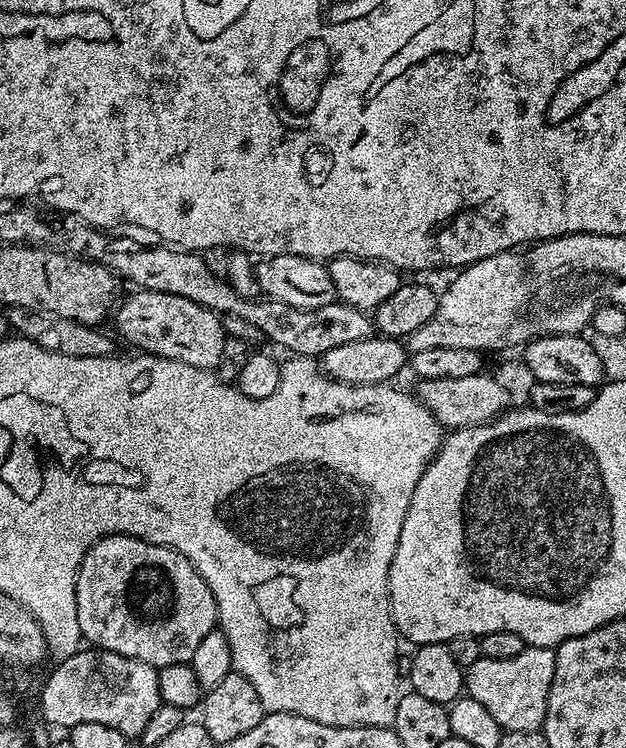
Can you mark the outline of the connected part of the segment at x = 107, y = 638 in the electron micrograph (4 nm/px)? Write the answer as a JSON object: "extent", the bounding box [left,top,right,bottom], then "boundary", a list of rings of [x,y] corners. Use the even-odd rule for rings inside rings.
{"extent":[76,536,218,670],"boundary":[[[103,536],[94,547],[82,558],[78,578],[76,579],[76,605],[78,606],[78,626],[81,637],[89,645],[103,648],[105,652],[122,654],[126,658],[138,658],[138,662],[146,662],[150,667],[157,670],[175,664],[186,664],[194,658],[194,650],[198,650],[198,642],[206,638],[206,634],[217,631],[218,621],[216,619],[216,603],[214,594],[210,594],[210,586],[194,570],[194,566],[181,552],[175,552],[172,548],[167,548],[161,544],[151,544],[145,540],[140,540],[137,536]]]}

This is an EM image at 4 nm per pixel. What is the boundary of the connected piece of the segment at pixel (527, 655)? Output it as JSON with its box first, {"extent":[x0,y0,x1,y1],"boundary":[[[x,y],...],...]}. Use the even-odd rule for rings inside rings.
{"extent":[466,646,555,732],"boundary":[[[525,646],[515,658],[486,658],[481,656],[474,666],[466,669],[466,692],[486,710],[505,732],[538,732],[544,727],[546,702],[554,682],[555,648]]]}

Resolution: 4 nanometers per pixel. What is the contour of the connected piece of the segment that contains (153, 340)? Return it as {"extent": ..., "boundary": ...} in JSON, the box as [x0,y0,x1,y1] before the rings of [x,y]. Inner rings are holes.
{"extent":[114,290,226,370],"boundary":[[[143,290],[133,293],[133,296],[125,295],[121,299],[114,313],[121,341],[124,339],[126,343],[136,347],[133,349],[150,356],[186,362],[186,366],[205,370],[219,369],[220,359],[224,356],[226,333],[216,313],[178,294]]]}

